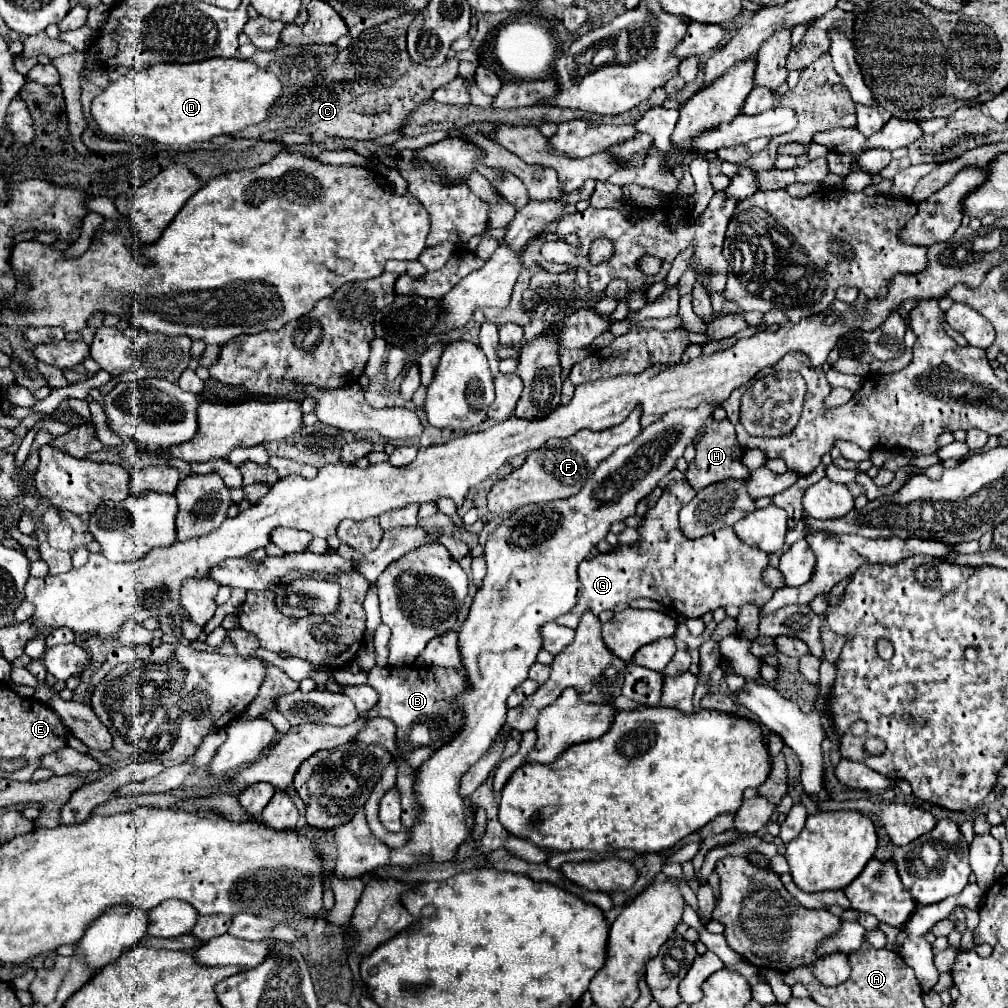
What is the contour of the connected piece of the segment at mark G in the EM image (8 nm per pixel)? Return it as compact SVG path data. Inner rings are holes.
M688 482L670 484L658 504L646 512L644 522L638 528L642 534L640 546L620 546L610 554L598 554L580 562L578 576L582 582L582 598L574 612L580 614L584 608L590 608L594 614L600 614L604 610L614 610L618 604L626 606L638 598L656 600L686 618L700 618L706 612L726 606L764 606L776 592L762 580L762 572L768 566L766 552L740 542L732 528L722 528L718 534L698 540L688 540L680 532L678 512L694 494L696 492Z

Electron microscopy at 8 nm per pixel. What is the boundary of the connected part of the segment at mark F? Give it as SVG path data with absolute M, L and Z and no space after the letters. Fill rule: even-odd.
M636 408L636 412L632 412L616 428L608 428L602 432L580 430L580 432L572 434L570 438L548 440L548 444L530 452L526 462L518 470L514 470L506 478L494 482L492 490L488 492L490 514L504 516L504 514L510 514L532 502L552 502L558 498L570 498L570 496L578 494L582 490L582 486L586 484L586 480L592 478L592 472L604 458L608 458L618 446L628 444L638 436L638 432L642 430L640 416L642 416L642 412L640 412L640 408Z

